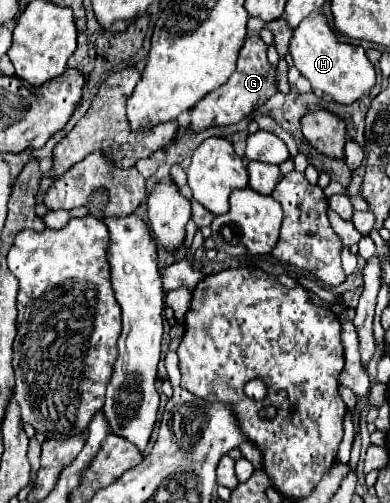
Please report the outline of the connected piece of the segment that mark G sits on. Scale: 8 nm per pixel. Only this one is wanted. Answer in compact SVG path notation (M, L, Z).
M249 36L239 52L237 70L233 76L217 90L209 92L193 110L191 110L191 132L203 132L215 126L231 126L241 122L255 106L263 106L273 94L277 92L275 86L275 68L267 62L267 44L259 36Z

